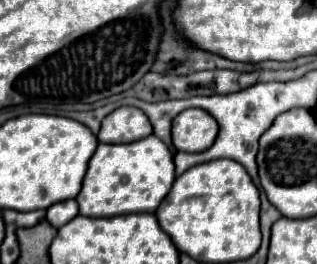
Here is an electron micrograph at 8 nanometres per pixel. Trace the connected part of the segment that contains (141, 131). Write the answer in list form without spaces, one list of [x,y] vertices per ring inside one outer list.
[[[118,107],[104,117],[98,139],[102,143],[128,143],[152,135],[152,125],[136,107]]]

